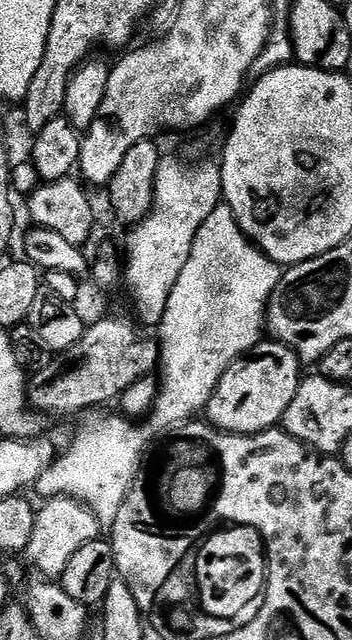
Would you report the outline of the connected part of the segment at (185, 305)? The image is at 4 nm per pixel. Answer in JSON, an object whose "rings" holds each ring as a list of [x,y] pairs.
{"rings":[[[226,205],[213,209],[213,213],[205,217],[205,225],[197,229],[189,261],[185,261],[185,269],[181,269],[181,277],[177,277],[177,285],[173,285],[173,293],[169,293],[165,317],[161,317],[157,328],[158,395],[146,416],[147,424],[144,427],[131,427],[132,420],[119,413],[85,424],[76,433],[71,448],[64,455],[62,452],[51,467],[45,469],[45,473],[41,473],[37,491],[40,491],[43,497],[66,497],[84,503],[97,517],[100,528],[110,528],[111,523],[117,521],[117,513],[125,501],[131,482],[135,480],[135,474],[139,472],[152,440],[170,431],[172,427],[194,420],[198,416],[195,414],[198,411],[200,414],[206,408],[209,397],[221,381],[225,369],[229,369],[229,365],[235,360],[242,359],[244,355],[254,351],[264,338],[267,303],[271,299],[273,289],[277,289],[280,274],[280,264],[274,263],[268,255],[263,254],[244,231],[239,230],[233,213]]]}

